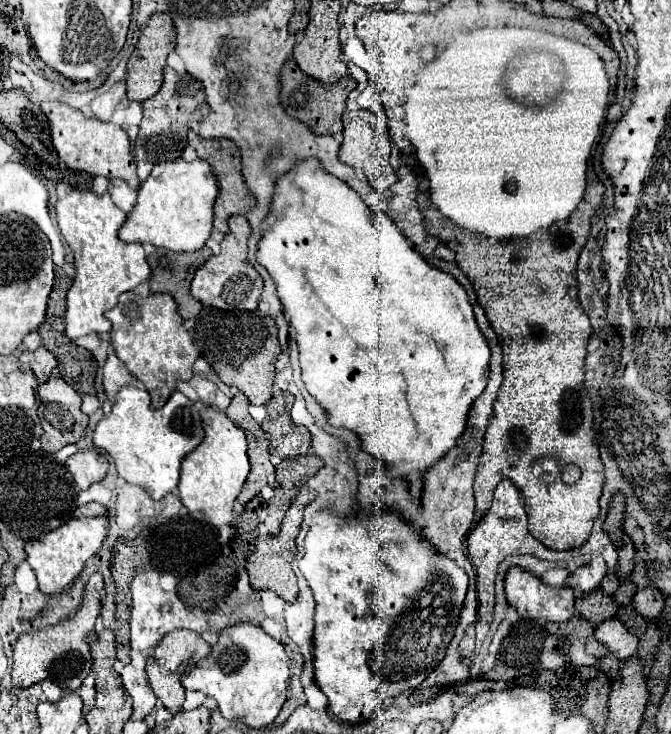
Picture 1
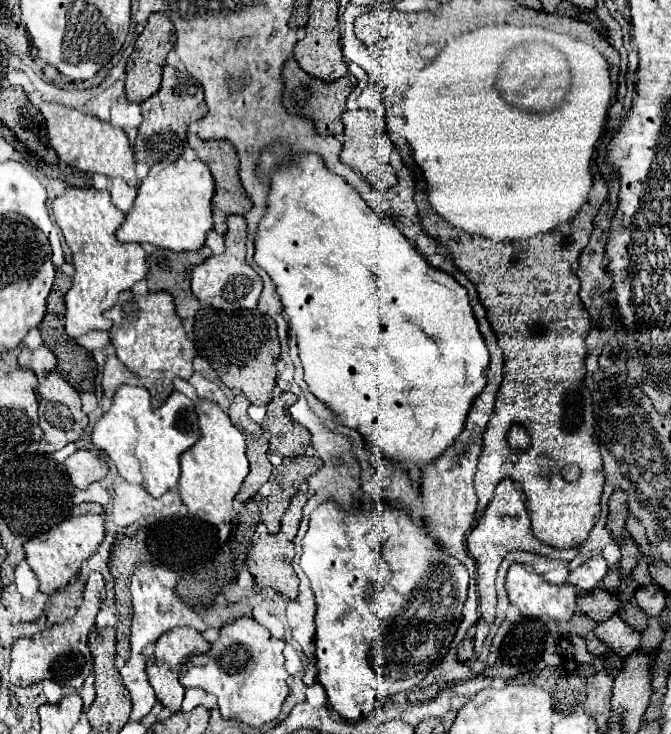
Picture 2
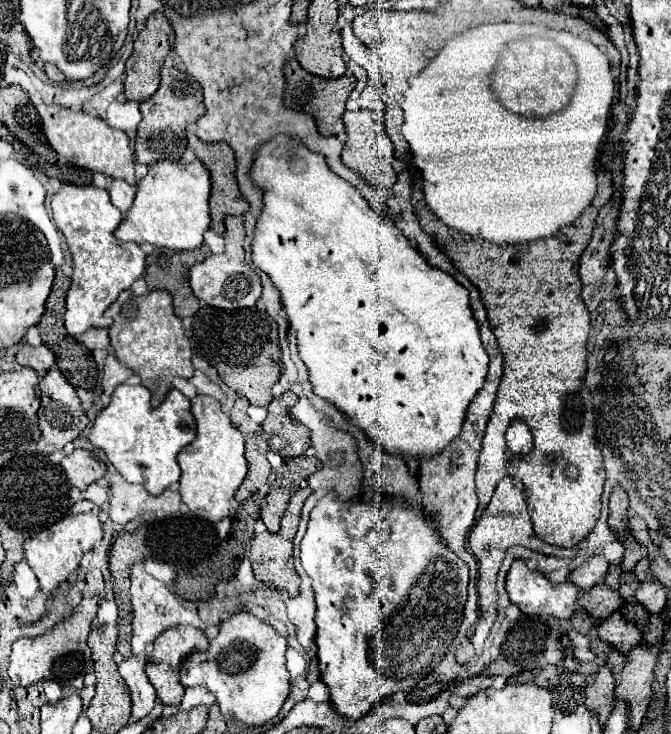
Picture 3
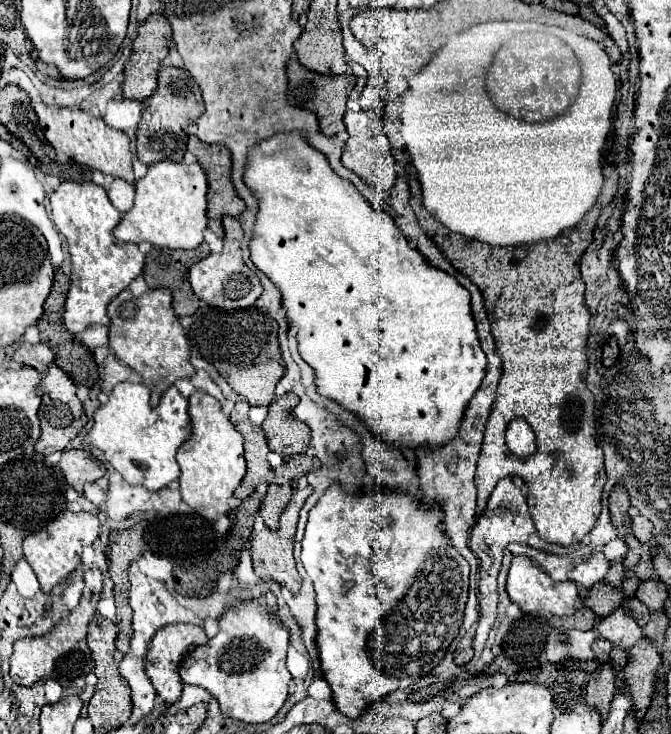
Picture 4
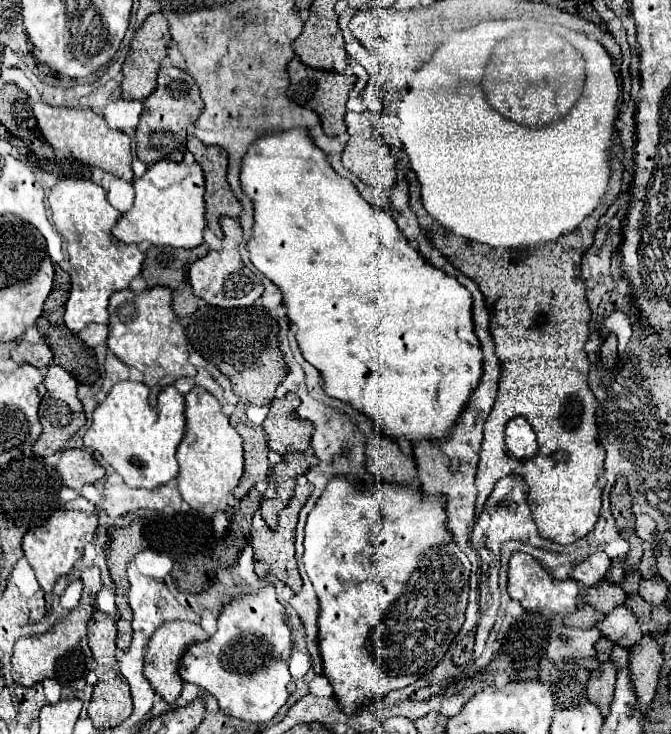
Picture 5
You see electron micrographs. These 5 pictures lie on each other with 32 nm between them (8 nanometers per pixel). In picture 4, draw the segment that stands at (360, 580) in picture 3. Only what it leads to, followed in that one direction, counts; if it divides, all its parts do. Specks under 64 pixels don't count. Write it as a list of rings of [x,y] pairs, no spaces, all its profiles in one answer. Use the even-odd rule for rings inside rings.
[[[330,486],[326,490],[326,494],[318,500],[318,504],[310,510],[308,524],[306,524],[306,534],[304,534],[304,540],[302,540],[300,560],[304,564],[306,574],[312,578],[314,590],[316,590],[316,604],[318,604],[318,612],[316,612],[316,626],[318,626],[316,644],[318,644],[318,654],[320,654],[322,678],[332,688],[332,700],[334,700],[336,708],[340,712],[344,712],[348,718],[362,716],[362,712],[370,704],[376,704],[378,700],[382,700],[390,692],[408,688],[410,684],[418,682],[424,674],[432,672],[438,666],[438,662],[444,658],[448,646],[452,644],[452,640],[458,634],[458,628],[462,626],[464,606],[466,606],[466,600],[468,600],[468,572],[470,572],[470,566],[450,546],[448,538],[444,536],[440,510],[436,510],[436,508],[430,510],[426,504],[418,504],[412,496],[408,496],[404,492],[392,492],[390,494],[386,490],[386,492],[380,492],[378,496],[368,496],[364,492],[346,494],[344,490],[340,490],[340,486]]]

